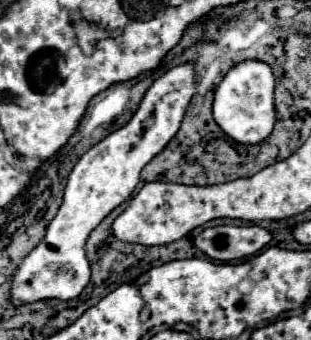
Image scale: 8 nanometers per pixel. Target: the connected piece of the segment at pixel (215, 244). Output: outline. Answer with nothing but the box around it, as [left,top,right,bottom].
[194,226,272,262]

